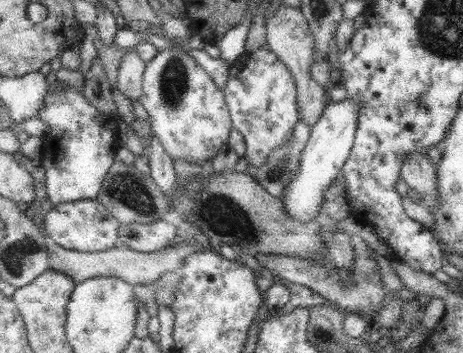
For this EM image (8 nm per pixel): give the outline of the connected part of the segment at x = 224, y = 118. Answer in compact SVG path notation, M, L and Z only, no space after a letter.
M160 49L158 56L148 63L145 73L144 96L139 101L151 117L149 121L154 134L159 136L161 144L172 160L181 158L195 166L204 164L206 159L210 159L212 162L218 150L229 140L229 133L233 126L225 95L214 86L209 74L206 74L192 58L192 55L186 53L184 49Z

